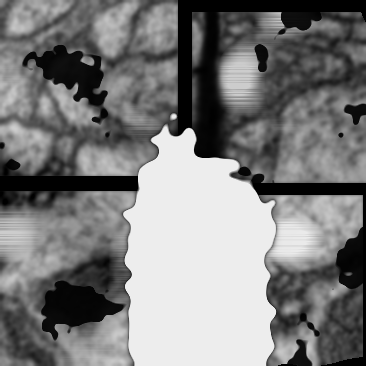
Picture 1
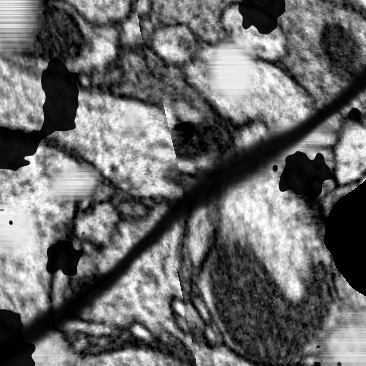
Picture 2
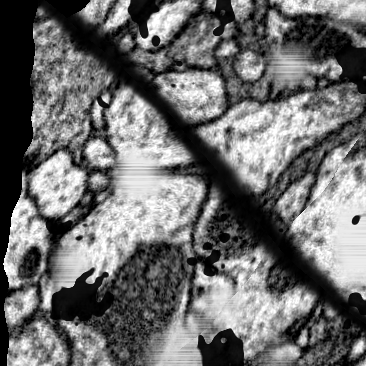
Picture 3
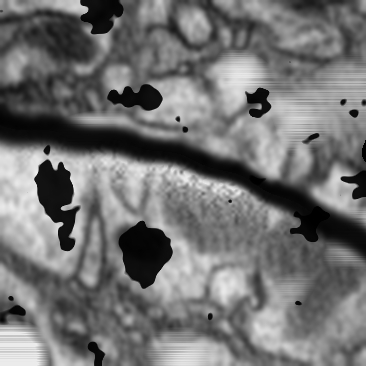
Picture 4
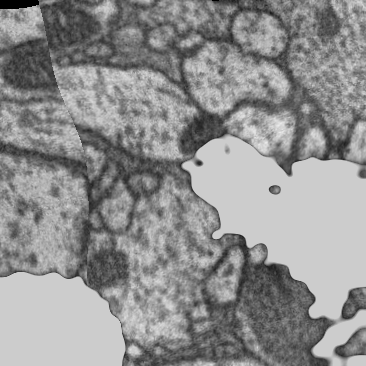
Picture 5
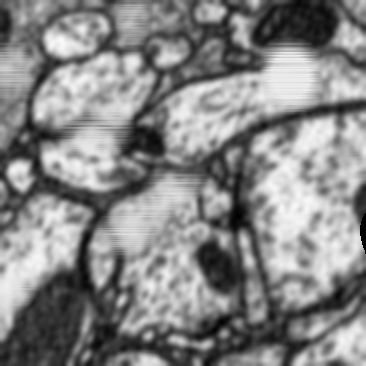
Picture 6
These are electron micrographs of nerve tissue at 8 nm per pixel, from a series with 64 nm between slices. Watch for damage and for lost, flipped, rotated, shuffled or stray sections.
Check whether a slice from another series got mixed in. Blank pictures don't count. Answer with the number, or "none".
none

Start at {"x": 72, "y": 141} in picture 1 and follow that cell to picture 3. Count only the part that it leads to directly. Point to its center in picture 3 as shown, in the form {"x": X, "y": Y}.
{"x": 97, "y": 182}

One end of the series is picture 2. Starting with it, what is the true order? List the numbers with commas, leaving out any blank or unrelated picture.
2, 6, 5, 3, 4, 1

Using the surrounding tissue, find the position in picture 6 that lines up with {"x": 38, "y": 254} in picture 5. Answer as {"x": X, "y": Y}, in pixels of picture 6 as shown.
{"x": 308, "y": 216}

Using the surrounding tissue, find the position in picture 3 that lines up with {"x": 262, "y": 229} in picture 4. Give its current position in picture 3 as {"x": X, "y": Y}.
{"x": 193, "y": 243}

